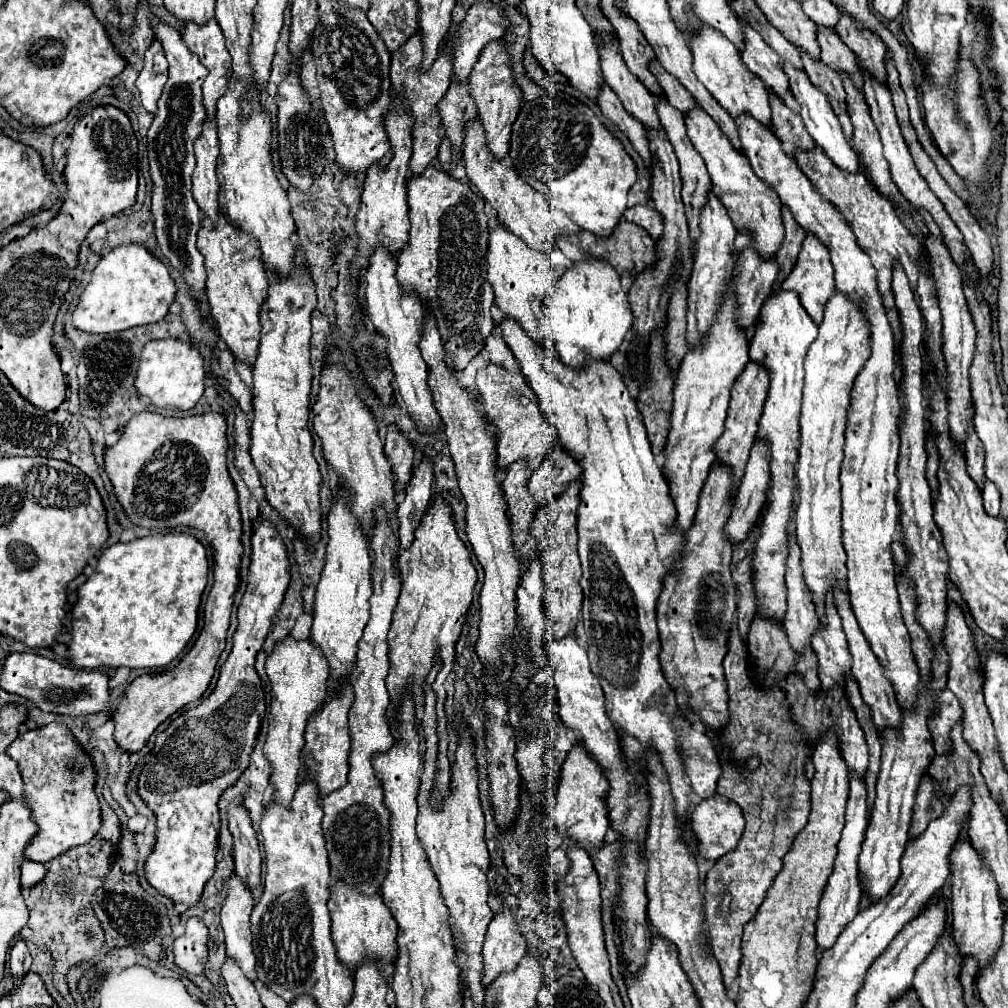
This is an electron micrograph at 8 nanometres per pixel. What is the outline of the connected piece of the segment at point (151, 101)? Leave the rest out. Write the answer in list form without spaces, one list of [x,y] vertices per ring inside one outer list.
[[[153,41],[153,45],[145,53],[145,67],[139,73],[135,85],[141,93],[141,105],[149,111],[155,113],[157,101],[161,97],[161,89],[167,81],[167,59],[163,53],[163,47],[159,41]]]

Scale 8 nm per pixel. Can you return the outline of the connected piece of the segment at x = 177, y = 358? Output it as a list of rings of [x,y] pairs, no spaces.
[[[161,339],[151,341],[143,347],[143,355],[139,361],[139,371],[135,379],[137,393],[143,397],[149,397],[153,405],[157,407],[173,407],[173,409],[191,409],[197,405],[205,391],[205,359],[199,353],[199,349],[191,341],[181,339]]]

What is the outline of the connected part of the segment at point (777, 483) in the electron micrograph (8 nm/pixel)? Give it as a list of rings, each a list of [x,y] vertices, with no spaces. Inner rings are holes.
[[[775,291],[771,297],[765,299],[761,313],[755,321],[755,335],[751,339],[751,349],[749,349],[749,357],[755,363],[761,363],[763,367],[769,369],[771,375],[771,385],[769,385],[769,395],[765,401],[765,411],[761,415],[759,421],[759,433],[757,437],[765,439],[767,443],[771,443],[771,487],[767,491],[767,513],[763,517],[761,523],[761,535],[757,539],[757,547],[755,547],[755,555],[753,555],[753,571],[755,571],[755,591],[757,591],[757,611],[765,613],[769,617],[775,619],[783,619],[785,617],[785,557],[787,557],[787,531],[791,525],[791,495],[793,495],[793,487],[795,487],[795,461],[797,461],[797,447],[799,447],[799,415],[801,415],[801,389],[803,389],[803,381],[805,381],[805,371],[803,371],[803,361],[807,355],[807,349],[811,347],[811,343],[817,337],[817,323],[811,321],[811,317],[807,315],[807,311],[803,311],[803,305],[799,303],[799,295],[795,295],[793,291]]]

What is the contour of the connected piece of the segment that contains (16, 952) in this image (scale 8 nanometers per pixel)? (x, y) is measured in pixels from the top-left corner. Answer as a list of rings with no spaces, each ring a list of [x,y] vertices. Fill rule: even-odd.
[[[15,939],[15,945],[11,947],[11,973],[17,977],[17,981],[15,981],[15,985],[19,985],[19,979],[29,971],[29,967],[31,967],[31,953],[29,953],[29,949],[27,949],[27,945],[25,945],[25,941],[23,939]]]

